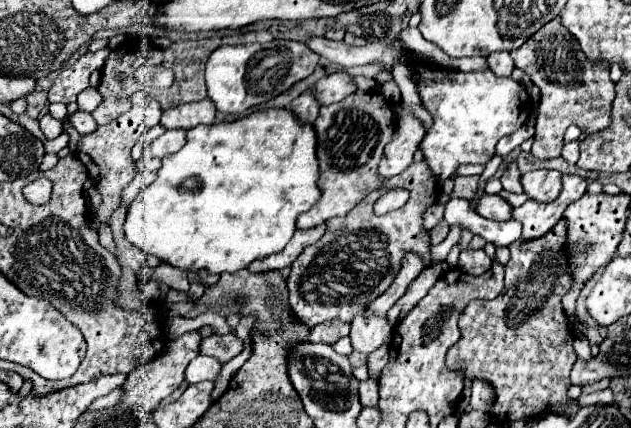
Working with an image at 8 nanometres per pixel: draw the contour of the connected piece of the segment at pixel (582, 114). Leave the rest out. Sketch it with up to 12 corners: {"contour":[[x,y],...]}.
{"contour":[[554,18],[510,52],[542,94],[532,144],[610,126],[610,66]]}

